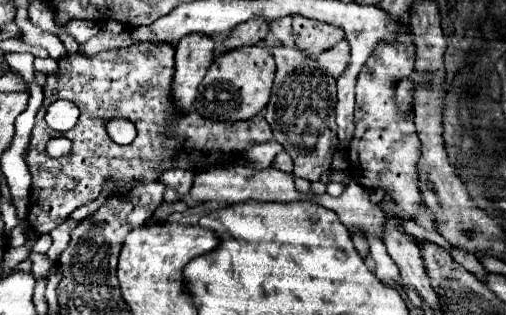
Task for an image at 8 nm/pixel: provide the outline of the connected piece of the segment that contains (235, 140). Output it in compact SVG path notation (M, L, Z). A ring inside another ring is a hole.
M155 50L153 58L139 58L139 64L127 62L119 76L127 76L125 80L137 80L137 88L131 84L117 84L113 72L111 84L111 68L101 68L101 56L95 60L87 60L83 66L67 66L65 70L59 64L59 74L47 76L45 100L35 118L35 128L31 132L31 142L25 152L25 160L29 172L33 176L31 192L29 192L29 226L39 234L49 234L55 226L59 226L75 208L85 206L99 198L105 182L113 182L115 188L121 186L143 186L151 184L169 168L183 168L191 172L201 172L211 166L231 166L237 164L239 158L253 148L255 144L263 144L273 138L271 126L257 114L251 120L239 122L213 122L197 112L177 112L173 106L173 76L175 76L175 50ZM57 98L67 98L75 102L81 110L79 122L73 130L57 132L47 126L45 112L49 104ZM113 118L127 118L137 128L137 138L127 144L115 144L107 134L107 124ZM53 136L67 136L73 142L71 156L65 158L49 158L45 152L45 142Z

